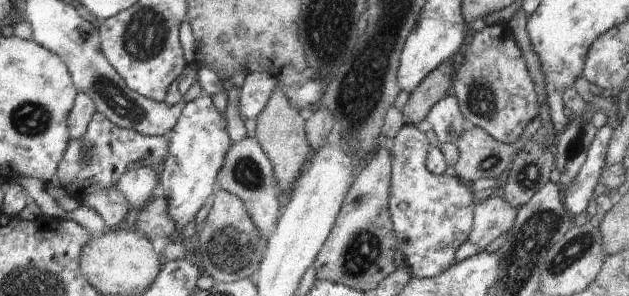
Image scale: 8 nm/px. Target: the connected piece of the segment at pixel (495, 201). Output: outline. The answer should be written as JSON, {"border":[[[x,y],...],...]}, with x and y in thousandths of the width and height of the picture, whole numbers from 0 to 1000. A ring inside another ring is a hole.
{"border":[[[793,649],[787,652],[755,689],[750,774],[742,811],[754,821],[760,848],[769,848],[777,821],[812,774],[820,730],[822,706],[804,686]]]}

